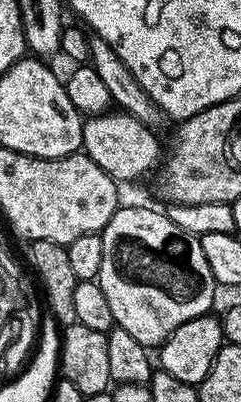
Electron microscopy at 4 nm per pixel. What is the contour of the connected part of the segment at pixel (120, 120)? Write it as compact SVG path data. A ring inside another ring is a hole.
M123 112L93 114L84 123L83 153L87 154L102 172L106 172L117 183L136 182L155 171L162 162L162 146L156 139L157 131L142 124L134 116Z

